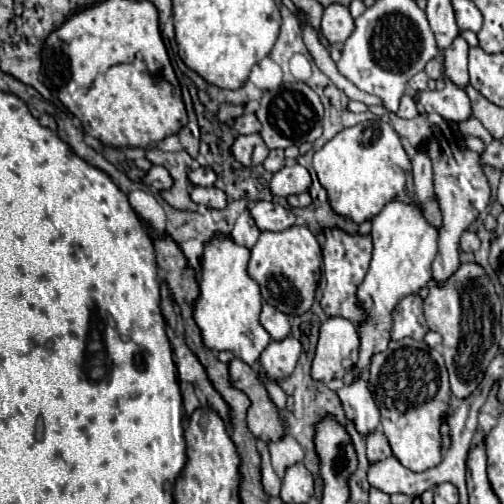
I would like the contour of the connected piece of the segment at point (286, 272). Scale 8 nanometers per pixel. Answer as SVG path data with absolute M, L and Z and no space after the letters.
M294 225L278 233L260 233L260 239L252 249L248 275L260 285L264 303L286 315L304 315L314 301L314 291L322 274L321 263L322 249L317 238L306 225Z

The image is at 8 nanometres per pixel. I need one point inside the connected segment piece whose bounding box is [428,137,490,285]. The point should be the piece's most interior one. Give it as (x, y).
(461, 187)

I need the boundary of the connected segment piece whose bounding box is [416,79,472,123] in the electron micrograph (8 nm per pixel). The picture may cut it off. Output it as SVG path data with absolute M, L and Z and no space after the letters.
M448 79L444 81L446 81L444 89L419 91L416 93L416 100L422 103L426 113L440 113L446 121L460 123L470 119L472 107L468 95Z

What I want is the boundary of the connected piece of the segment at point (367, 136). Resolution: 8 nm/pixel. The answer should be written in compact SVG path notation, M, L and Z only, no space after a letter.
M380 119L358 123L332 137L314 153L314 169L334 213L358 225L372 221L390 201L414 201L410 157L402 147L400 135Z

